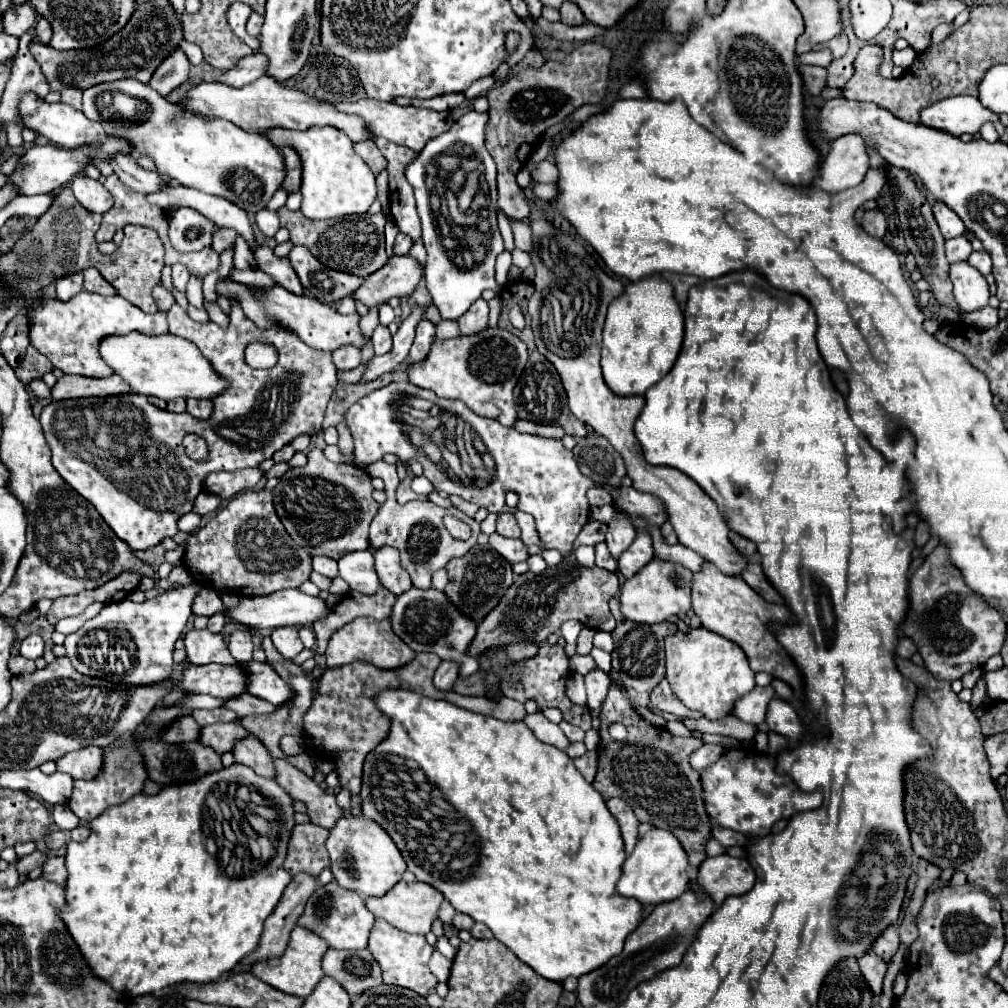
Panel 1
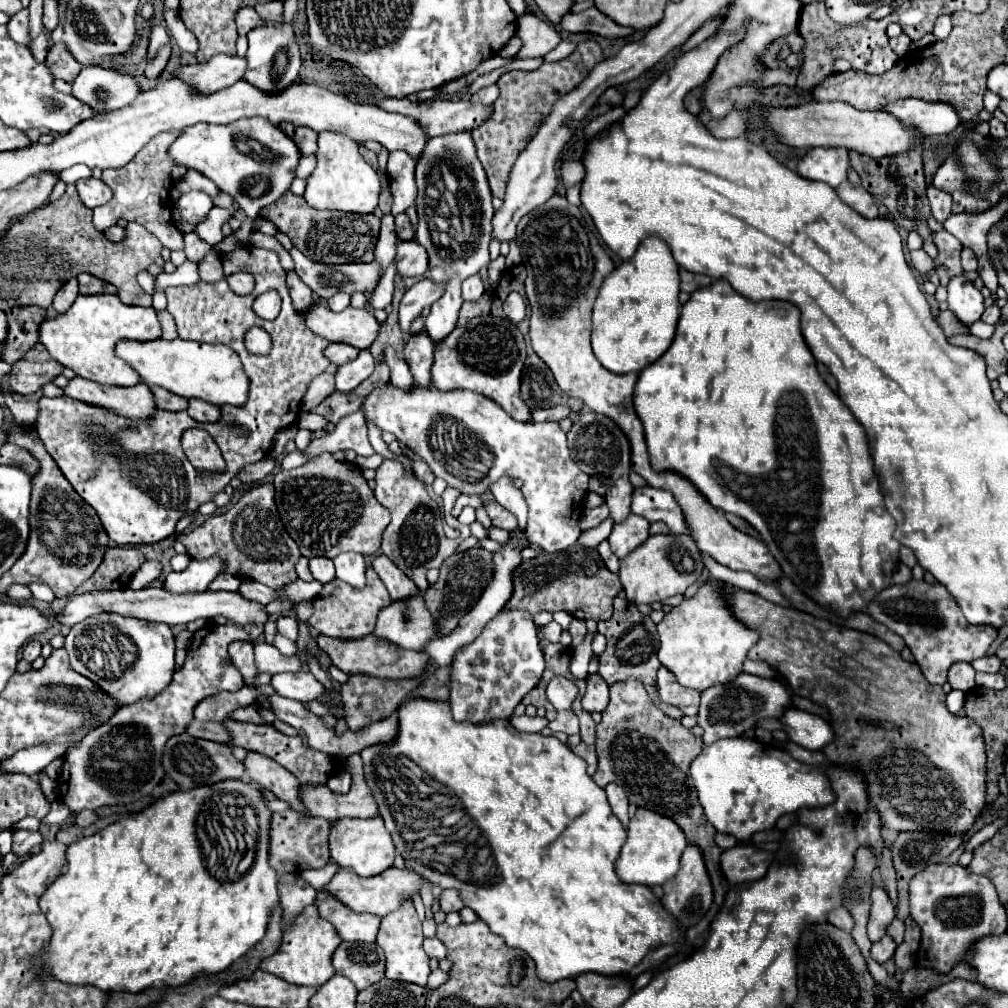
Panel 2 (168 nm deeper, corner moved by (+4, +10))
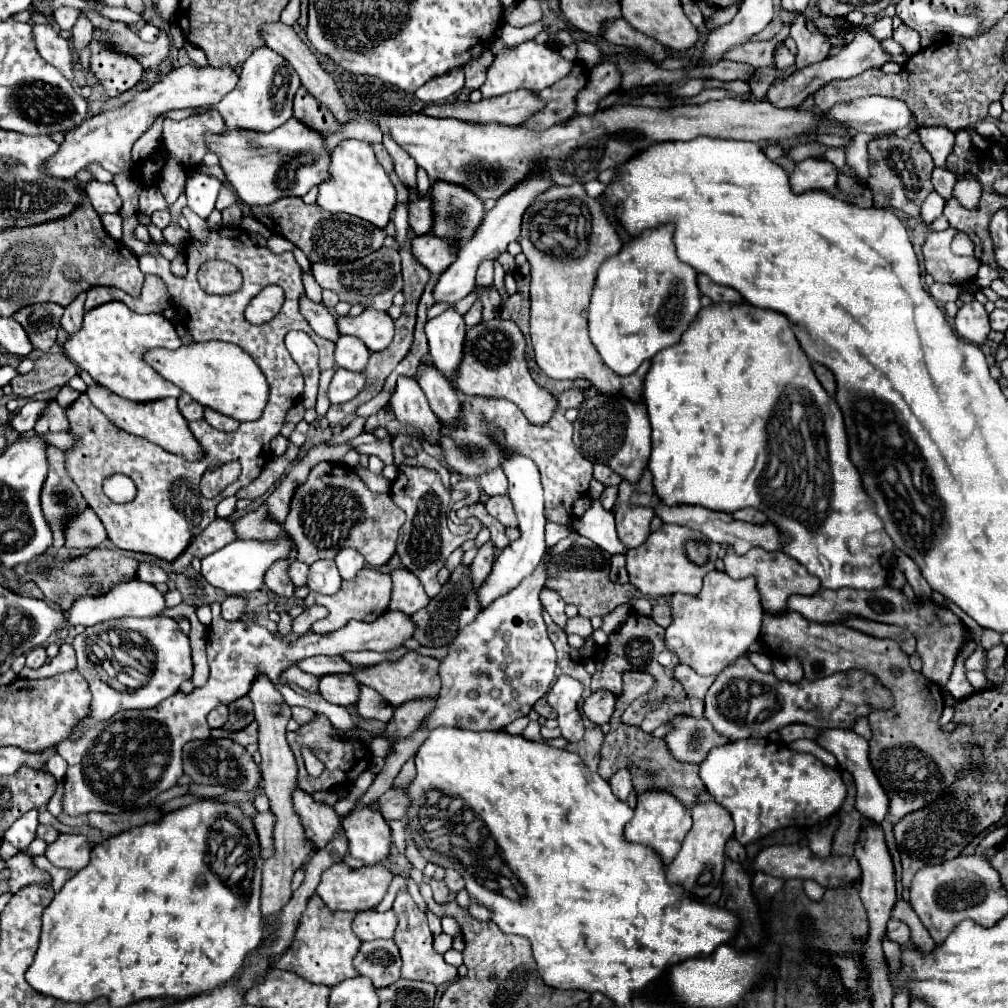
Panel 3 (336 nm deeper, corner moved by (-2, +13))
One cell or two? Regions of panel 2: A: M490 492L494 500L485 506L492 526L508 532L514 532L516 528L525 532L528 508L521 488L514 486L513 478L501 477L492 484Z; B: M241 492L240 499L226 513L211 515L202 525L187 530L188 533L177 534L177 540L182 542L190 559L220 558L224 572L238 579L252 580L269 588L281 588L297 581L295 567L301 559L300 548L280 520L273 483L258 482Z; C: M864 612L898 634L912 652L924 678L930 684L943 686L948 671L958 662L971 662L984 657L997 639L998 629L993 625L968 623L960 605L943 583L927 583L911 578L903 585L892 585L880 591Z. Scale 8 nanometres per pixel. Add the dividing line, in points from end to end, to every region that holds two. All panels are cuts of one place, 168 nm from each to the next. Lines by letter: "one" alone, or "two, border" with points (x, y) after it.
A: two, border (494, 500), (515, 517), (518, 527)
B: one
C: one

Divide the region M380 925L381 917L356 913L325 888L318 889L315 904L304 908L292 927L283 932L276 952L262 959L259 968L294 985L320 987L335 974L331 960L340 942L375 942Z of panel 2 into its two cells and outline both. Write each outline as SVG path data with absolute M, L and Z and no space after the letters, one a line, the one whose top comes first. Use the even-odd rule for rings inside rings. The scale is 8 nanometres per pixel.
M325 888L317 890L315 904L320 917L333 925L341 941L375 942L381 917L352 911Z
M316 904L305 907L302 913L295 919L292 927L283 932L283 939L276 952L262 959L259 968L266 973L277 975L283 981L298 986L320 987L332 977L332 954L340 945L340 936L329 921L320 917Z

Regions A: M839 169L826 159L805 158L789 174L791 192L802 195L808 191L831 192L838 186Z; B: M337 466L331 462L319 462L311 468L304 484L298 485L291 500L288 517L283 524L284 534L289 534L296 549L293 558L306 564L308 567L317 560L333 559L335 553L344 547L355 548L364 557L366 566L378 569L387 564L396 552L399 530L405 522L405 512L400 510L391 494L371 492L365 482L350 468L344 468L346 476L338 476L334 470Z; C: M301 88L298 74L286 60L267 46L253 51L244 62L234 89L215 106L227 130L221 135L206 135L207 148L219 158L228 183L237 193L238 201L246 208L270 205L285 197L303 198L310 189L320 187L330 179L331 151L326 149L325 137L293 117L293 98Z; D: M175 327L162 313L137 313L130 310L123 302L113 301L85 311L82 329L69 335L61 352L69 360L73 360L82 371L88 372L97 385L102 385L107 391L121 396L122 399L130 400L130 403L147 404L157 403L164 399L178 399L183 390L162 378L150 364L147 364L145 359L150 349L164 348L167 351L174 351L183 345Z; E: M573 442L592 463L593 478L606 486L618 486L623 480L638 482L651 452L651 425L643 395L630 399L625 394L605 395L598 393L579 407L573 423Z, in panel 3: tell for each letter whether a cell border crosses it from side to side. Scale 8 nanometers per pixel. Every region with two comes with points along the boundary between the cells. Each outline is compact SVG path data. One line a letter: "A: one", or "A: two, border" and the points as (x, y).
A: one
B: one
C: two, border (293, 117), (290, 117), (271, 131), (227, 129)
D: one
E: two, border (594, 463), (602, 462), (609, 465), (623, 478)

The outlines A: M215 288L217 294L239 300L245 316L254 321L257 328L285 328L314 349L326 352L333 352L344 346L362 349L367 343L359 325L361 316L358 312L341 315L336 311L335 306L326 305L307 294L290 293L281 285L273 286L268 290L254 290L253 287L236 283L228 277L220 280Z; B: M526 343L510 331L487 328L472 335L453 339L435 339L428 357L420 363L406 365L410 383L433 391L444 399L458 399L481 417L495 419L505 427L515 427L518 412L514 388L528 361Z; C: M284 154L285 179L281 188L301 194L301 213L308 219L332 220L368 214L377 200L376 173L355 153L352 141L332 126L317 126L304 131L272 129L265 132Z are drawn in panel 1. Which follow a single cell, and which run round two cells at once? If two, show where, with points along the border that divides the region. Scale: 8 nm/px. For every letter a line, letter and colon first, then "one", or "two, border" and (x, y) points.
A: one
B: one
C: two, border (280, 149), (287, 146), (292, 147), (300, 159), (302, 171), (299, 190)

